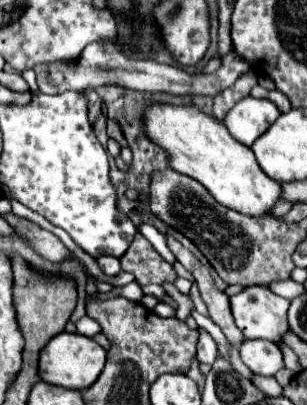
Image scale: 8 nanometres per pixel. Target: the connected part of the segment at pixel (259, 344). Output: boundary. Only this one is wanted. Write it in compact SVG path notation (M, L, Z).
M246 339L238 347L240 359L252 369L256 375L274 375L278 369L284 367L280 349L266 339Z

